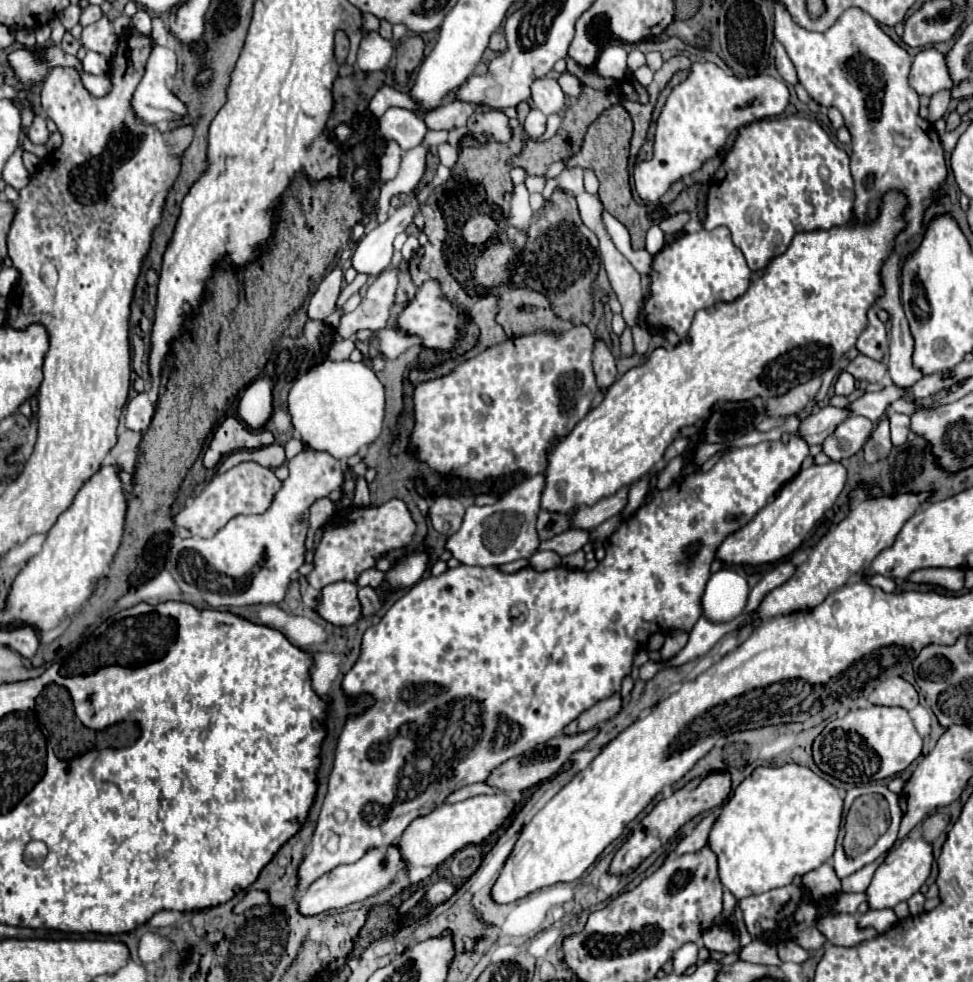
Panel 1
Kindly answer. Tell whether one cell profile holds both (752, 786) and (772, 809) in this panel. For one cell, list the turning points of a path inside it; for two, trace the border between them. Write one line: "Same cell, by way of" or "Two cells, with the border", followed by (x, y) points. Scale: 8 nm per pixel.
Same cell, by way of (757, 801)

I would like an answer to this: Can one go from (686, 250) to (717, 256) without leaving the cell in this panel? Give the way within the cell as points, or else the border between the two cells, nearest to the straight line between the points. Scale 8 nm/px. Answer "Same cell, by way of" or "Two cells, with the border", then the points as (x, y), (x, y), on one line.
Same cell, by way of (703, 253)

